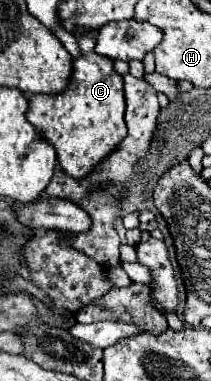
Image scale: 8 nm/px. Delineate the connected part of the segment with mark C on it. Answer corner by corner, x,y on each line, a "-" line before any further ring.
78,27
76,31
80,57
72,61
72,77
60,93
30,95
28,121
42,131
44,139
54,145
58,165
70,177
84,177
98,161
102,161
124,137
124,79
114,71
114,61
94,51
96,37
90,29

